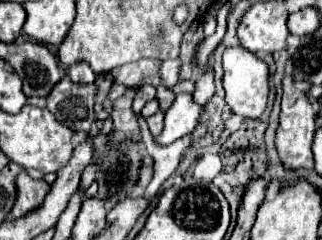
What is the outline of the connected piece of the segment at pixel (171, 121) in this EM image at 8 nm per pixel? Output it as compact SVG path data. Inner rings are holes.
M190 92L178 94L172 106L166 110L166 120L164 120L164 130L156 138L158 144L172 144L178 138L190 134L194 126L198 124L198 118L202 114L202 106L194 102L194 96Z

